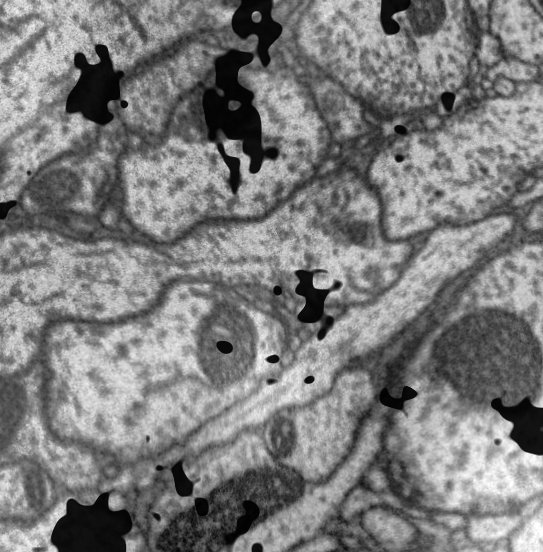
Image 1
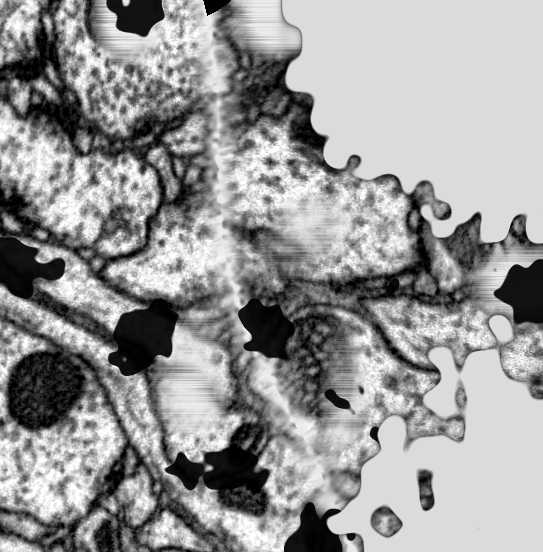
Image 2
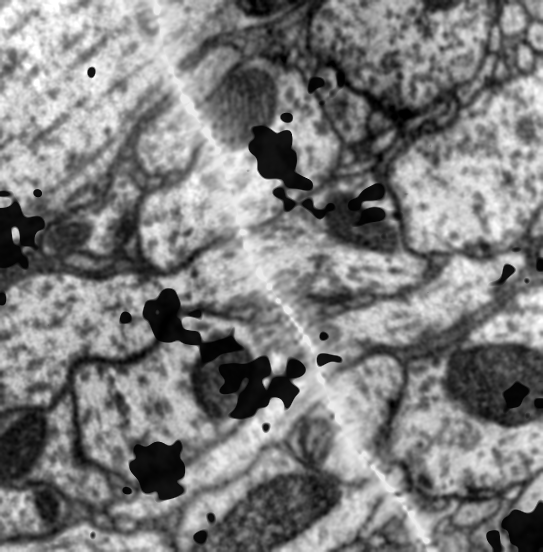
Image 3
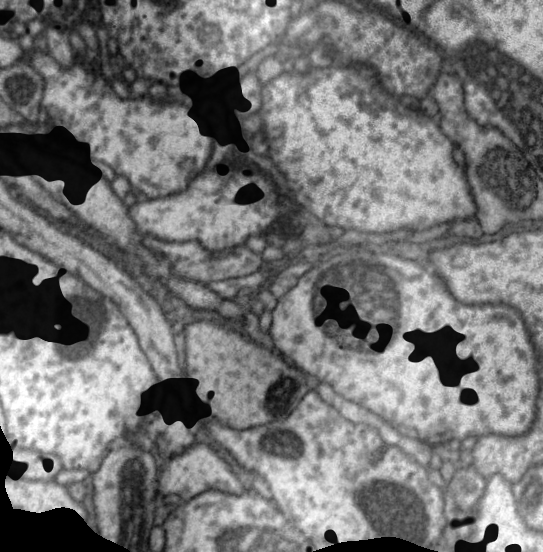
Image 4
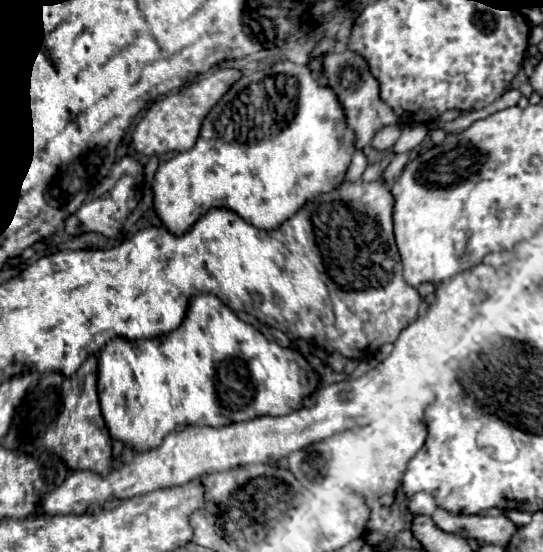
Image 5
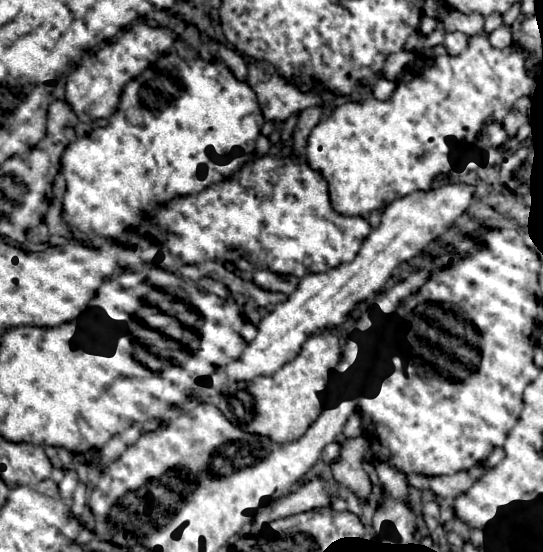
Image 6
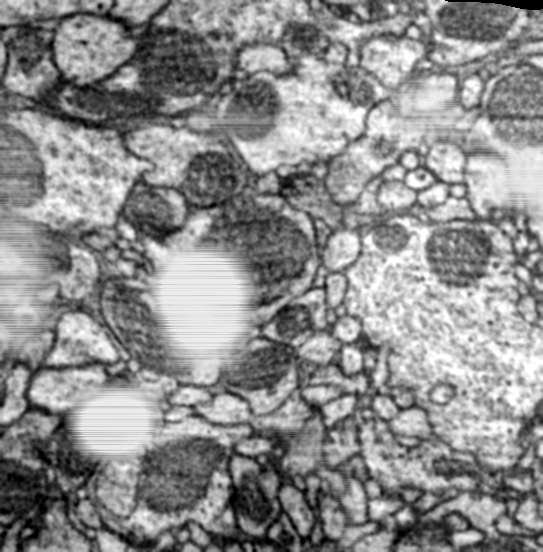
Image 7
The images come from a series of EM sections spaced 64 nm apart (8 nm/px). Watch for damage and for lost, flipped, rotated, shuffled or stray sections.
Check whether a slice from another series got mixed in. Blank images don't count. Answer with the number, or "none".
7

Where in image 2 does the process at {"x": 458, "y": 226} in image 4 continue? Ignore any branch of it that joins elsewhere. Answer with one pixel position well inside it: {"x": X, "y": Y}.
{"x": 424, "y": 284}

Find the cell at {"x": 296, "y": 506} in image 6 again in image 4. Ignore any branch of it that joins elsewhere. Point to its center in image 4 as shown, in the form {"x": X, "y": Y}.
{"x": 198, "y": 469}

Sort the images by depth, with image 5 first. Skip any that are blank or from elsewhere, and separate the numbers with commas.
5, 3, 1, 6, 2, 4

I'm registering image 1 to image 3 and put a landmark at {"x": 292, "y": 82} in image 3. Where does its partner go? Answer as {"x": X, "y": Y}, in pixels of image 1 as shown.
{"x": 281, "y": 77}

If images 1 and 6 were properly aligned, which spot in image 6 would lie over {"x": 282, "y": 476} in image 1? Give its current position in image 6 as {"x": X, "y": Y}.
{"x": 249, "y": 439}

